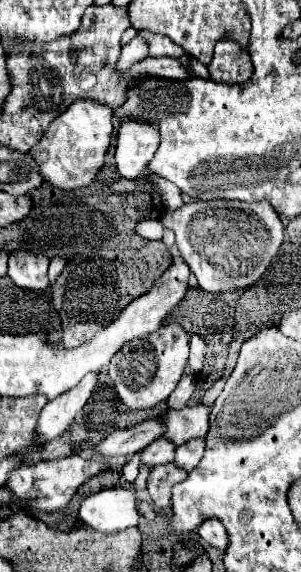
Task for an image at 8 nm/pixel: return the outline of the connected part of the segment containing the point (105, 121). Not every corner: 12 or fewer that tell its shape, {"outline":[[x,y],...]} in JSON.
{"outline":[[74,102],[30,150],[56,188],[90,186],[112,110]]}

